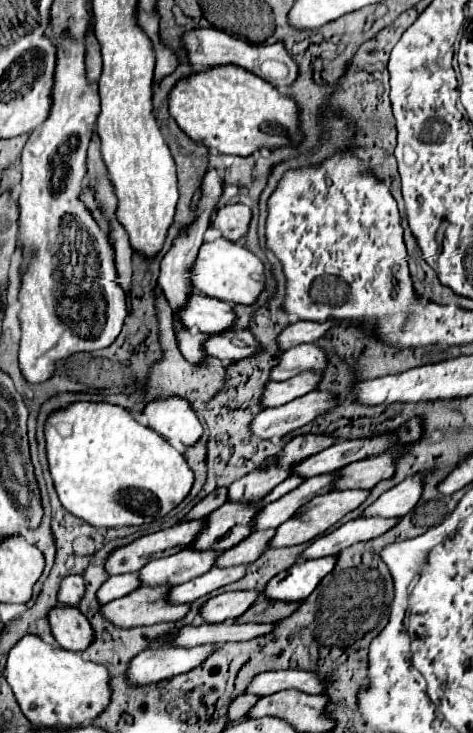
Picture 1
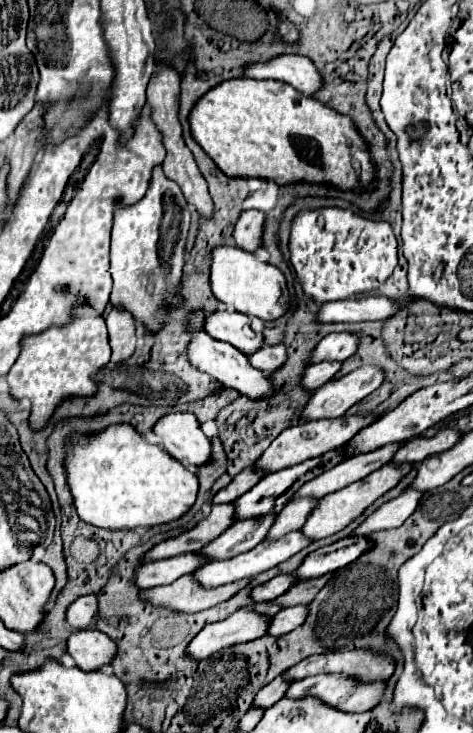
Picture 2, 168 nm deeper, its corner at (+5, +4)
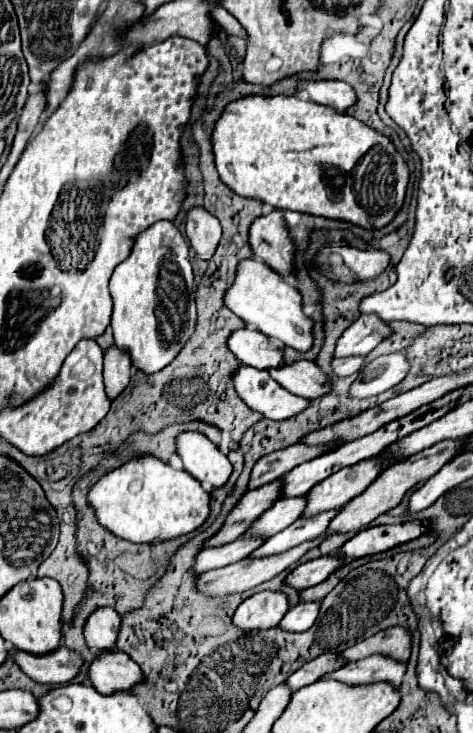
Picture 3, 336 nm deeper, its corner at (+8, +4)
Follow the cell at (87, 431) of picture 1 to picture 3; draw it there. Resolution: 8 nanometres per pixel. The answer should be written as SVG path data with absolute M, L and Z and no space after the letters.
M146 455L104 475L88 493L100 525L132 543L156 543L196 531L210 515L210 493L192 475Z

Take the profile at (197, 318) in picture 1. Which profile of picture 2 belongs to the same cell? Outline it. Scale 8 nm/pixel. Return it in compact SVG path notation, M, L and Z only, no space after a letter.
M217 309L207 313L205 331L225 343L231 343L245 355L255 353L263 345L263 335L251 329L251 321L247 315L229 309Z

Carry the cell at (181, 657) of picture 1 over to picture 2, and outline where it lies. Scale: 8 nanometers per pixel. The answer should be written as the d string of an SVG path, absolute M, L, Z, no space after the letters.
M243 607L229 615L227 619L203 627L201 633L197 633L195 639L189 641L185 655L189 659L201 661L225 647L263 637L267 631L267 621L269 621L267 617L257 615L251 609Z

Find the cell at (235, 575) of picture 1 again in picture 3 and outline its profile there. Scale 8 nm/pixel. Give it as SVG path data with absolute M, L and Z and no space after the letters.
M336 507L332 511L322 511L320 515L316 515L316 519L298 519L296 523L292 523L290 527L286 527L284 531L272 535L270 539L266 539L266 543L262 547L258 547L250 557L268 557L268 555L276 555L282 551L288 551L304 541L316 539L318 535L322 535L328 529L328 523L342 511L342 507Z

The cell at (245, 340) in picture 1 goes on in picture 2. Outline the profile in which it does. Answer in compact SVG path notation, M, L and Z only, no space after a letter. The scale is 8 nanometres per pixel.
M263 345L259 351L255 351L255 355L247 355L247 361L261 371L275 371L277 367L283 365L285 361L285 345Z

